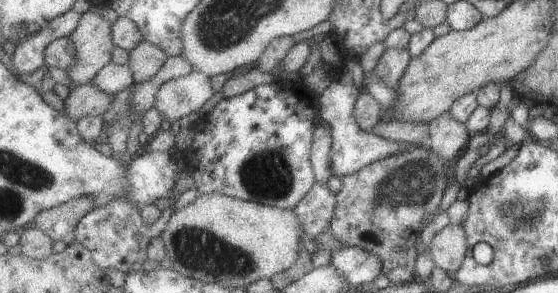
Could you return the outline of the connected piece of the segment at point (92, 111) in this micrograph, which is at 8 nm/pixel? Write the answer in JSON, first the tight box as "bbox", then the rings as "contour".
{"bbox":[64,83,114,121],"contour":[[[92,83],[71,89],[64,102],[64,112],[75,121],[84,116],[104,117],[114,102],[114,95],[100,90]]]}

